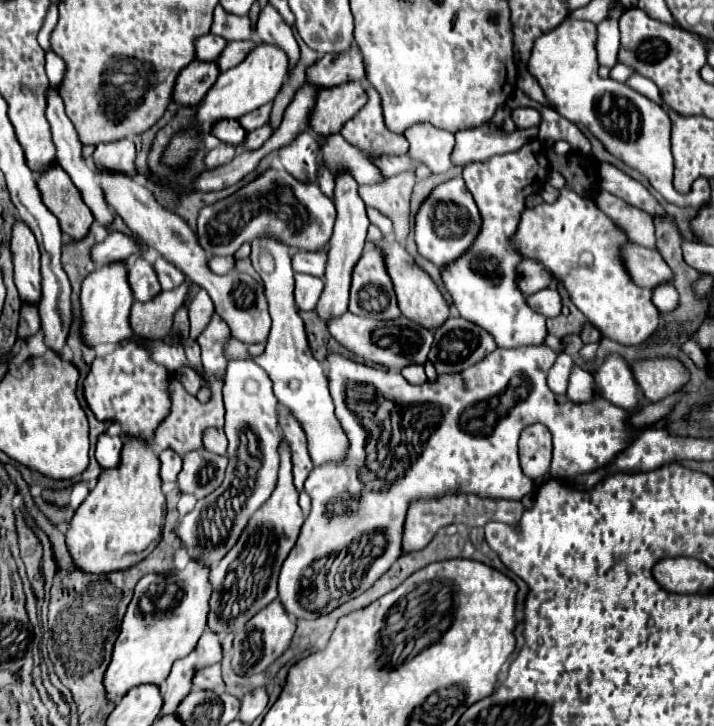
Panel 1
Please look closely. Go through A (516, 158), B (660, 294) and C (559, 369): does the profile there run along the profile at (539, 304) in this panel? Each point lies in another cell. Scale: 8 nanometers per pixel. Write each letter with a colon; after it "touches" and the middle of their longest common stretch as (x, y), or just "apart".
A: touches (533, 308)
B: apart
C: apart

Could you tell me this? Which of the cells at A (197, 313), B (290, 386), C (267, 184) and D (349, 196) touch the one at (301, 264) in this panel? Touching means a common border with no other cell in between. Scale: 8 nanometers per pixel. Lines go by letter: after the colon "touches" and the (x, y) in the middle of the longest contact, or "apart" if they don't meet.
A: apart
B: touches (291, 262)
C: touches (308, 250)
D: touches (325, 264)

